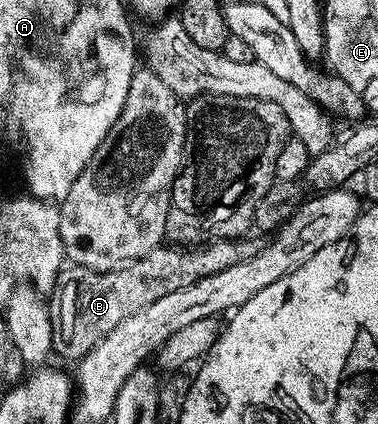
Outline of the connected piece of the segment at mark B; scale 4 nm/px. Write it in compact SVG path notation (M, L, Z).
M258 236L246 240L236 239L213 239L206 243L183 248L180 246L161 246L153 249L150 255L138 258L136 262L129 263L115 270L98 271L86 269L83 266L65 267L55 282L52 292L54 297L49 300L47 310L50 313L51 328L53 334L52 352L71 362L77 362L87 355L104 338L116 328L117 324L127 316L132 316L144 307L152 304L153 300L158 300L163 296L168 296L171 292L176 292L179 288L188 287L196 280L203 279L204 276L214 275L216 272L230 268L233 264L238 264L241 260L248 260L249 257L256 256L260 252L265 241Z

